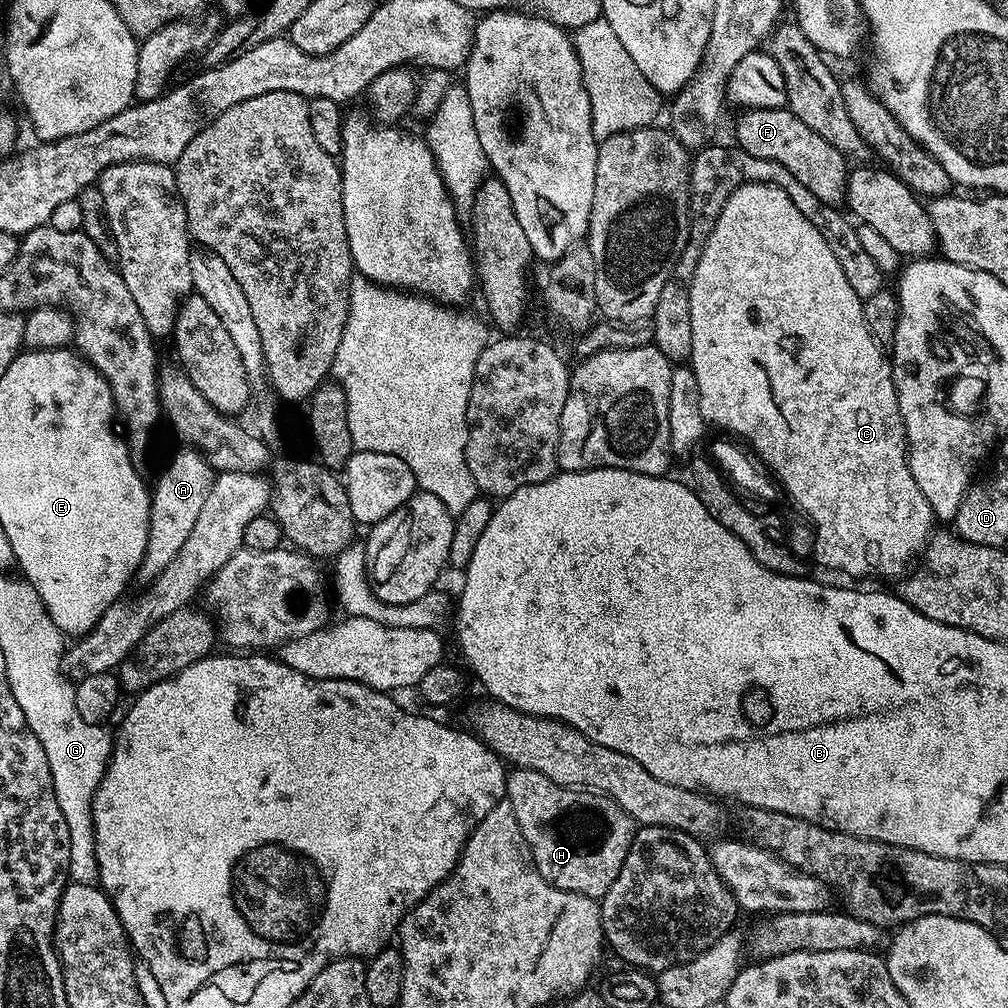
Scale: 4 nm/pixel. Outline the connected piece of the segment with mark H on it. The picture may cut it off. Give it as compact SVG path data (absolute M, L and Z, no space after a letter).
M516 768L507 773L506 799L510 802L510 806L514 806L514 818L518 818L518 826L522 830L522 838L526 838L528 848L532 851L538 874L542 874L542 878L546 878L546 882L550 882L554 887L561 888L567 892L589 896L594 901L599 901L600 897L606 894L606 890L610 890L610 886L614 886L614 878L618 878L618 870L622 870L622 862L626 862L626 854L630 850L634 835L634 821L626 814L626 810L618 807L615 800L591 790L581 790L577 787L567 788L565 784L559 784L550 778L546 778L541 772L526 770L525 768Z

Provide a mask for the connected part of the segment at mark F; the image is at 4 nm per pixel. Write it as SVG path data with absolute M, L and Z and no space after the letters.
M787 107L750 108L739 113L736 120L736 140L740 151L758 158L762 162L770 161L790 170L794 178L820 198L824 204L836 206L844 200L844 186L848 183L849 161L841 152L834 150L826 138L814 134L802 118L798 118Z

